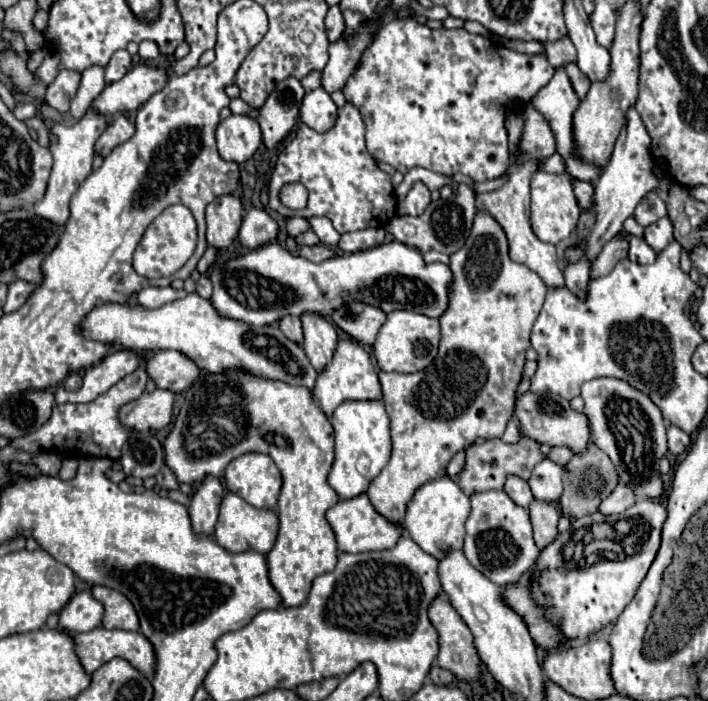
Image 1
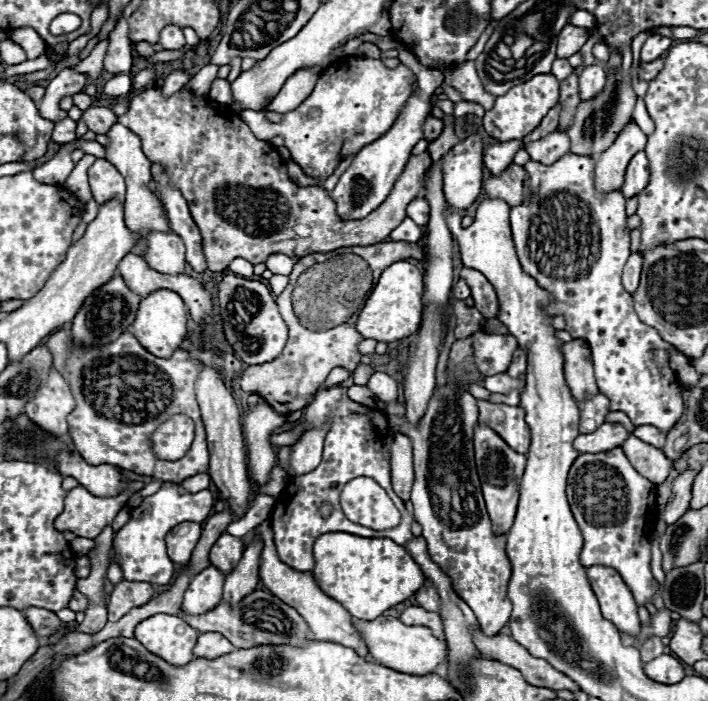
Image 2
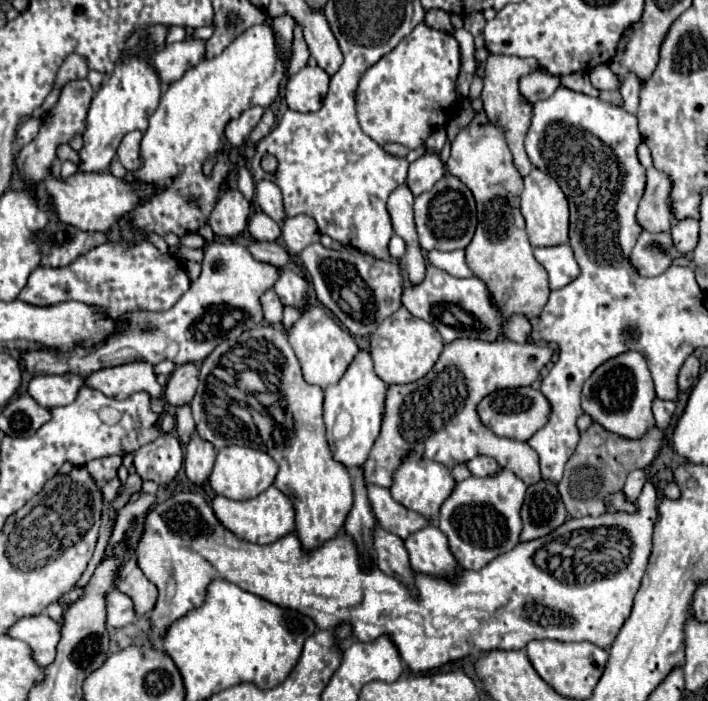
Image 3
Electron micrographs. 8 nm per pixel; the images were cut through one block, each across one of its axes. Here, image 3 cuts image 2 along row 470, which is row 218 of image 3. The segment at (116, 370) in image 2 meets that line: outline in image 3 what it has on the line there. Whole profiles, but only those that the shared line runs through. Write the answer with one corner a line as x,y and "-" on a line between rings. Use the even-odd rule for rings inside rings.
258,24
244,34
236,36
230,46
210,60
202,60
200,64
188,68
184,76
170,84
170,88
162,94
158,108
150,116
150,126
142,138
142,168
132,172
130,176
140,176
140,180
172,180
176,176
176,184
168,188
168,192
160,192
152,204
144,204
144,208
136,208
132,212
132,224
138,230
156,232
164,236
166,232
174,232
182,236
186,232
198,232
198,228
210,216
220,184
228,174
228,164
224,156
218,156
214,172
210,178
202,174
204,160
222,148
224,126
232,116
240,116
244,108
262,106
268,108
278,96
280,82
286,76
288,64
292,58
290,52
282,52
276,42
276,32
270,24
-
188,196
196,196
196,202
188,202

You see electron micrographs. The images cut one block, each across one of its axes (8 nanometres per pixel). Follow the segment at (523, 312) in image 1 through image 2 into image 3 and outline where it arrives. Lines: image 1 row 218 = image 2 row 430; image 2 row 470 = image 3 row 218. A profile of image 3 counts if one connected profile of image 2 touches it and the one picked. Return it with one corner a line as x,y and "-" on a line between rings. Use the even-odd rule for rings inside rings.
478,112
474,120
452,140
448,172
460,178
472,190
476,200
478,228
466,248
466,260
474,276
486,282
492,300
504,310
506,316
512,312
524,312
528,318
540,316
550,294
548,274
536,262
528,242
518,198
522,192
522,176
514,166
504,130
492,124
486,114

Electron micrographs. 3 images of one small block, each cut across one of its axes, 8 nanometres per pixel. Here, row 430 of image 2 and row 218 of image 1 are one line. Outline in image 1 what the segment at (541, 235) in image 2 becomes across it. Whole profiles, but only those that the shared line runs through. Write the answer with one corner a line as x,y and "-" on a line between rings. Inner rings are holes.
660,218
656,224
648,226
646,228
646,242
656,250
656,252
662,252
668,242
674,240
674,234
672,234
672,222
670,218

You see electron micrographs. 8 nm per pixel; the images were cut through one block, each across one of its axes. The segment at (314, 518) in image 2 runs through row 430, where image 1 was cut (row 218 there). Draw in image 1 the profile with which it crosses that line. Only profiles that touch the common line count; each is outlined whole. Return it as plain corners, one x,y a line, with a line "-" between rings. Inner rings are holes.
350,102
338,108
336,124
328,132
316,132
306,124
296,126
294,138
278,154
268,190
270,208
280,216
326,216
340,234
362,228
386,228
396,216
396,194
390,174
382,172
366,150
364,122
358,108
-
288,182
302,182
308,188
310,196
304,210
290,210
280,202
278,192

